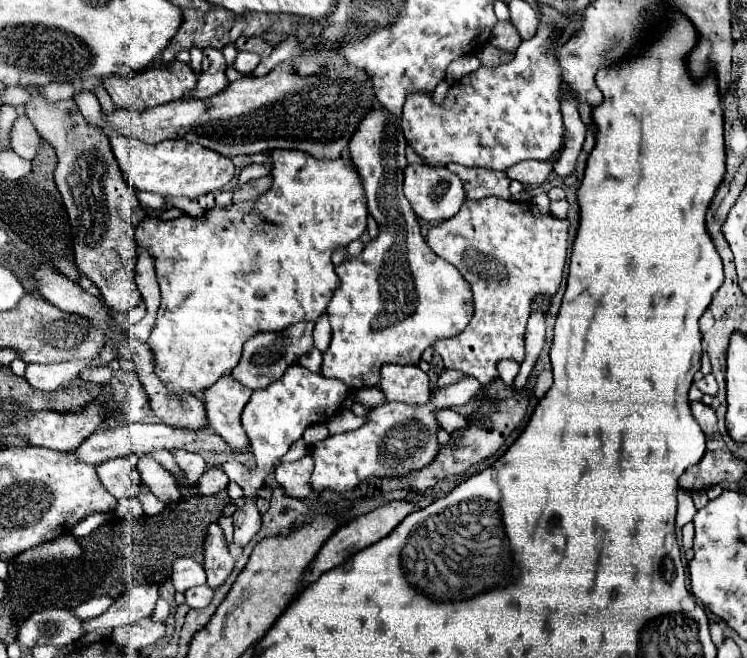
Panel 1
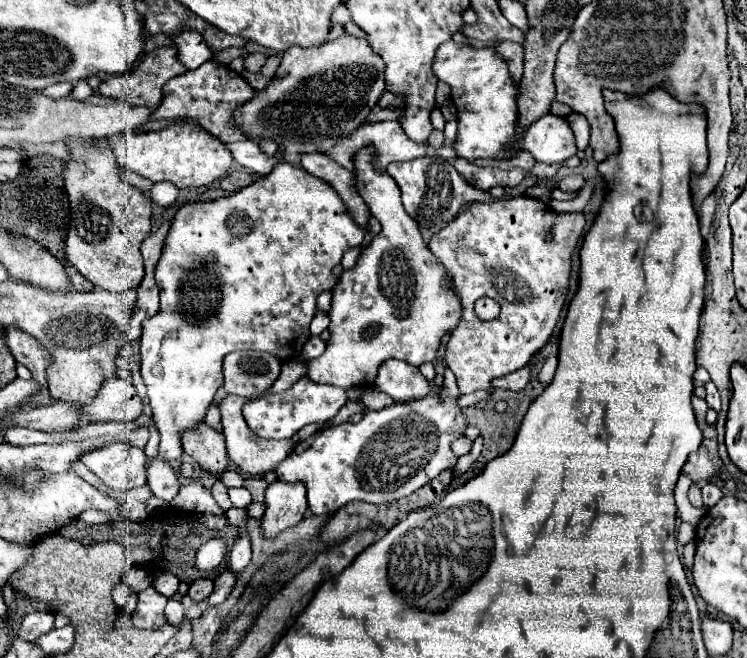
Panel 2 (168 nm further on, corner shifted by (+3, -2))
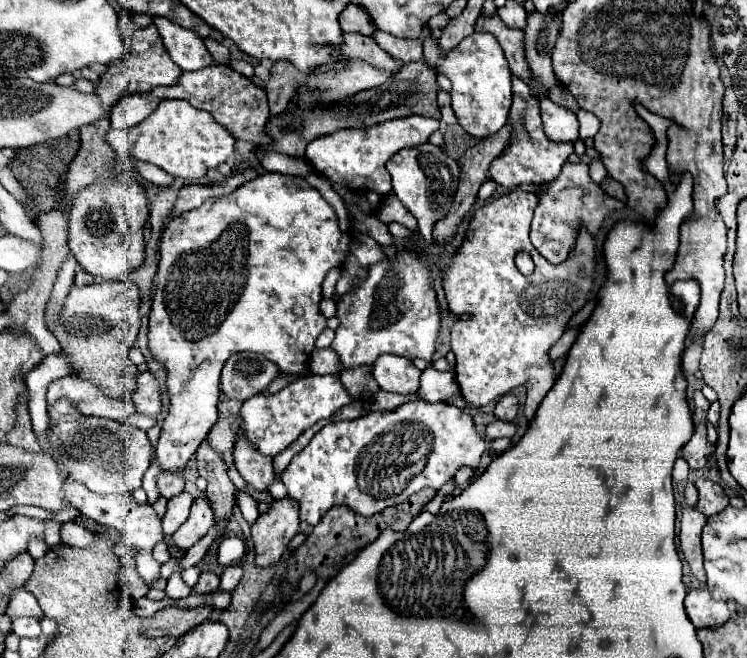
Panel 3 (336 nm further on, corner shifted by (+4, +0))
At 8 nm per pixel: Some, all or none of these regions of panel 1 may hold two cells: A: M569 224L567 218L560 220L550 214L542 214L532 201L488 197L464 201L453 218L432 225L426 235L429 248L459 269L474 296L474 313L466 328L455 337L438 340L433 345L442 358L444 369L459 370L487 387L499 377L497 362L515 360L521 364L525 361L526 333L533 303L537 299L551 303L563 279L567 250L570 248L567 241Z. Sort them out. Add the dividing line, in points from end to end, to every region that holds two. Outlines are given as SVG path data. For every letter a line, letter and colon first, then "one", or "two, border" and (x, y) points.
A: one

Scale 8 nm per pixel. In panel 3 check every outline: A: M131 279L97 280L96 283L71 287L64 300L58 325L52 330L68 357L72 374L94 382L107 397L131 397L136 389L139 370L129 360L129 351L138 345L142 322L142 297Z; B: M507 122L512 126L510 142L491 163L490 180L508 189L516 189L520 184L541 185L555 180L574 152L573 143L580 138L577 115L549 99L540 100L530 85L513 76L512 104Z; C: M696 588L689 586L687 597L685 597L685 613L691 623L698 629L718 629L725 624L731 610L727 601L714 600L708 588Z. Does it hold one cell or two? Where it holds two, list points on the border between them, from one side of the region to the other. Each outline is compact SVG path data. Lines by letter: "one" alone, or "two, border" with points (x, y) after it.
A: one
B: two, border (541, 100), (543, 132), (554, 141), (573, 142)
C: one

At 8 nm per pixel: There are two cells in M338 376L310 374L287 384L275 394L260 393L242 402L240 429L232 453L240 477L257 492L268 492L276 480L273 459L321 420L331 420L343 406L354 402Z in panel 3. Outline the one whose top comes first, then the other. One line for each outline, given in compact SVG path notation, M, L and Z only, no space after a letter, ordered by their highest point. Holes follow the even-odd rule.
M310 374L287 384L275 394L260 393L242 402L240 431L260 454L275 459L278 454L321 420L331 420L343 406L354 402L338 376Z
M240 430L232 456L235 468L248 486L252 486L257 492L269 491L269 486L276 480L273 459L263 456L254 446L249 445Z

